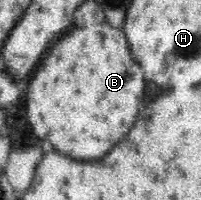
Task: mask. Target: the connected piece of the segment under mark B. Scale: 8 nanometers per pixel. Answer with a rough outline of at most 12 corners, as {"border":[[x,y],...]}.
{"border":[[73,29],[24,87],[57,151],[103,157],[145,77],[125,33]]}

